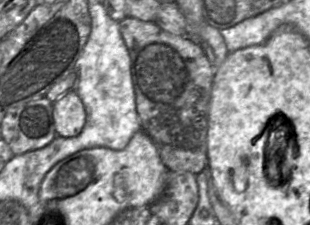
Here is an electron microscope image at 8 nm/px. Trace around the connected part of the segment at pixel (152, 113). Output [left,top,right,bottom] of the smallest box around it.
[119,16,214,174]

